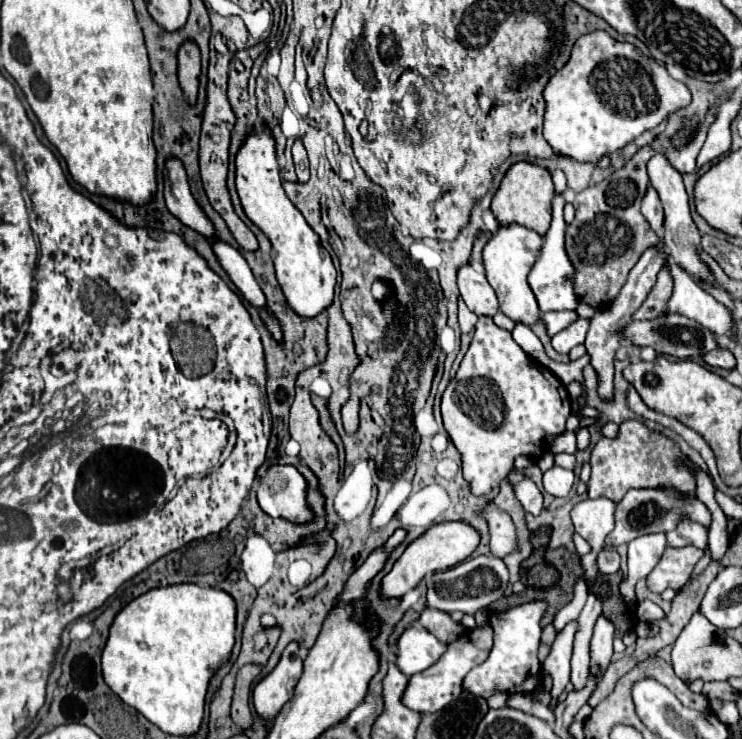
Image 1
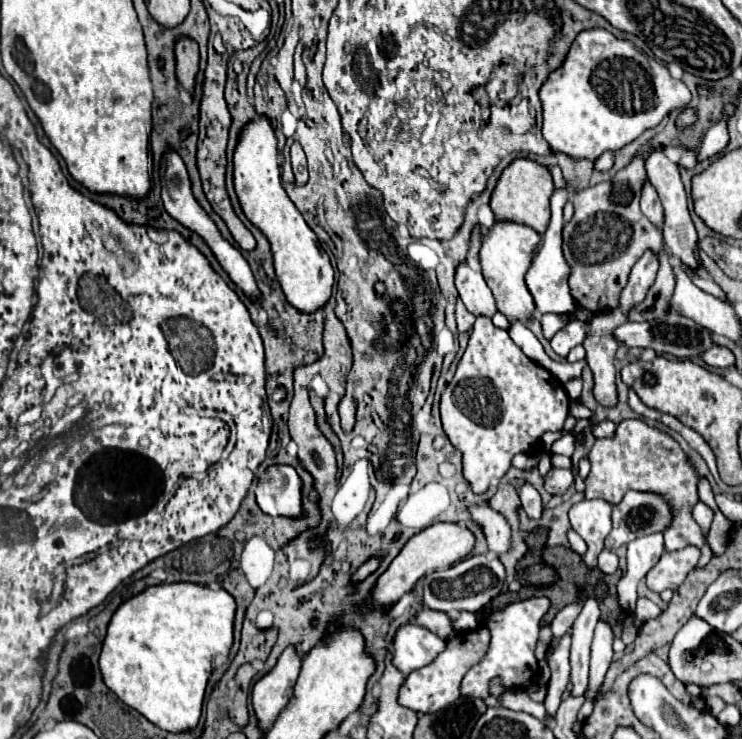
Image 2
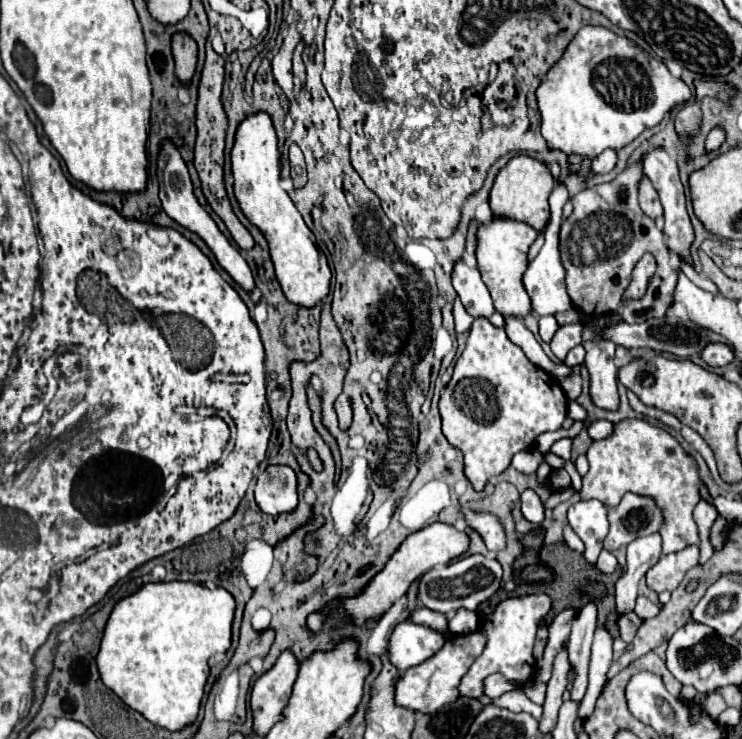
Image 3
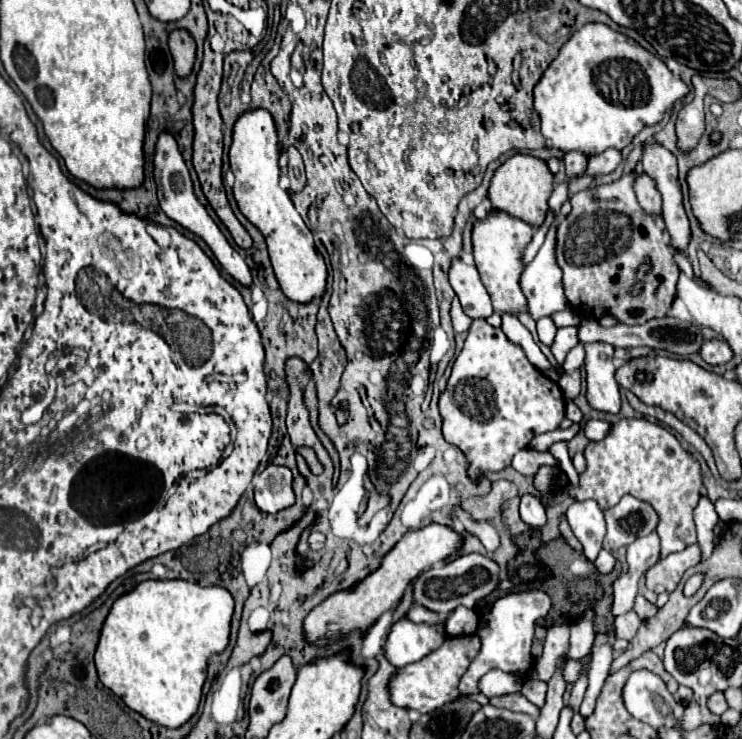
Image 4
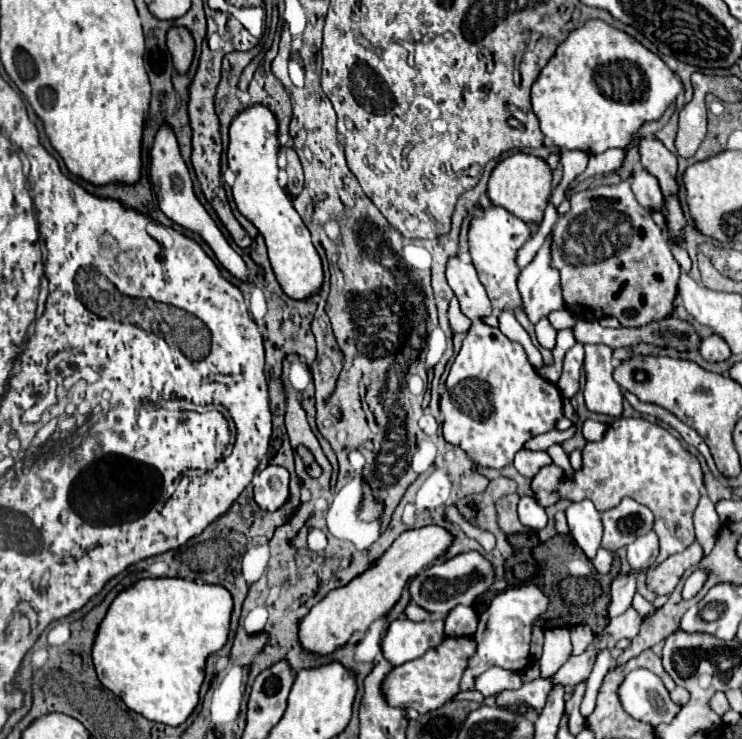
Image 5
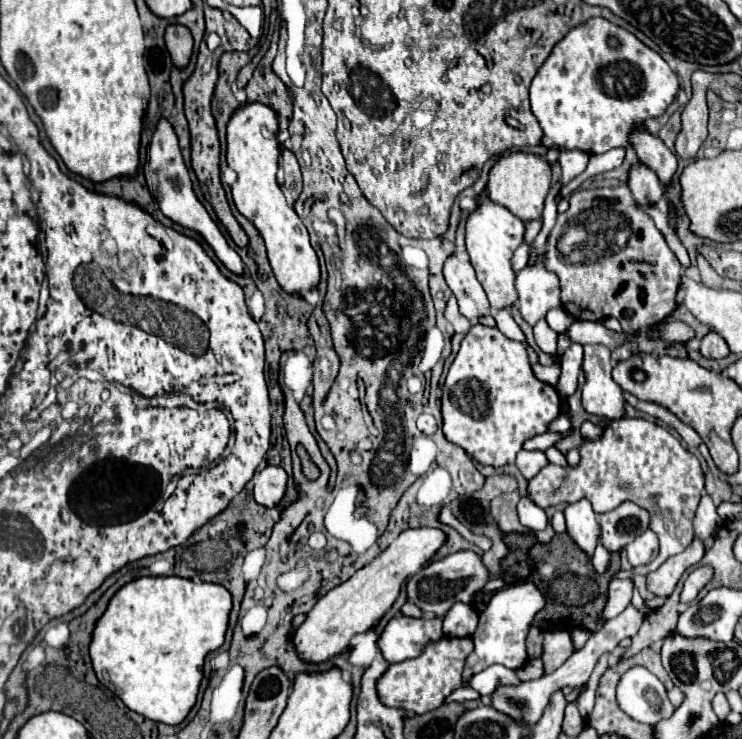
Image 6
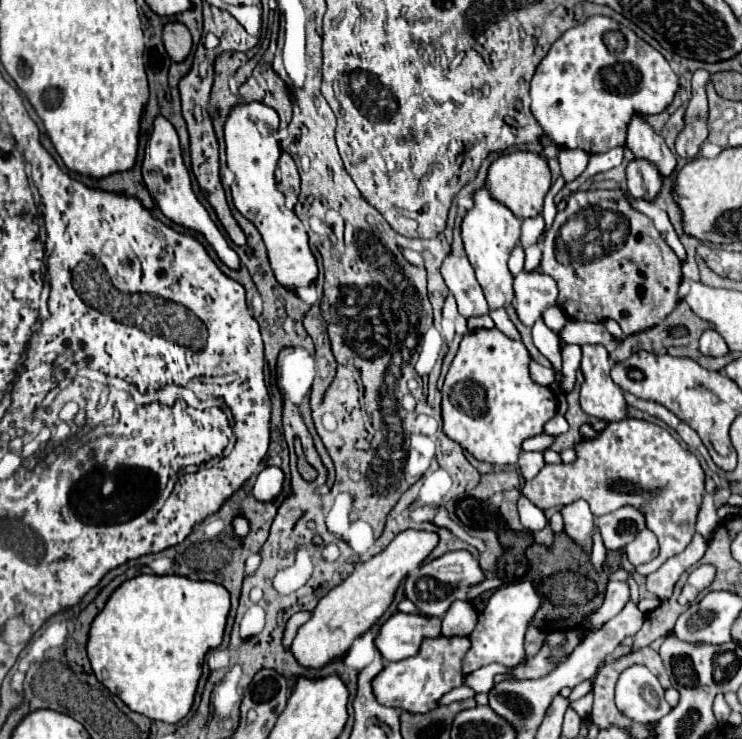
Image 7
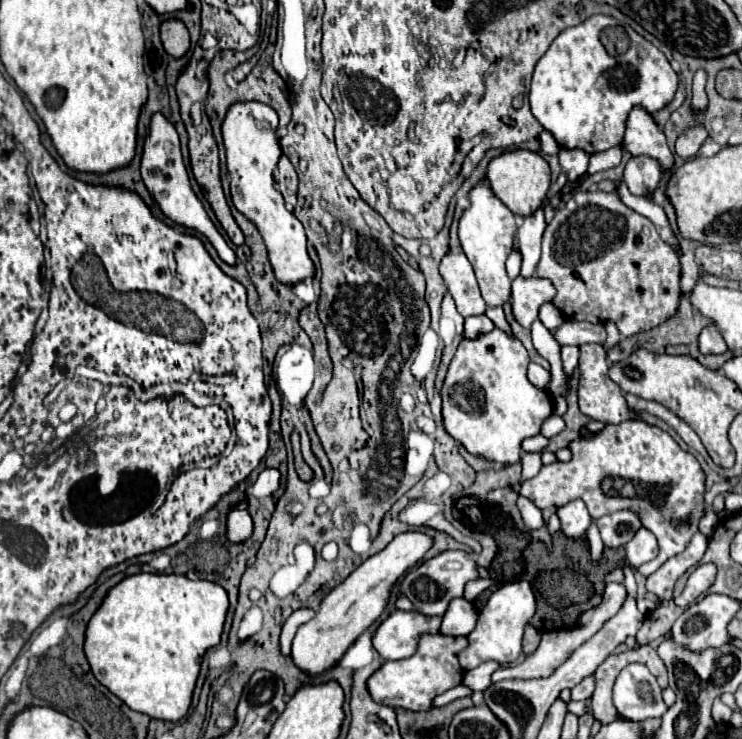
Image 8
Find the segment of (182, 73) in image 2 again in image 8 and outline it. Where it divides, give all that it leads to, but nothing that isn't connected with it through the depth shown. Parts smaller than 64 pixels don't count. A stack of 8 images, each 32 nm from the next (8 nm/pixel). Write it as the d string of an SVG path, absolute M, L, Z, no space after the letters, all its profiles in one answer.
M166 20L160 28L160 38L172 58L182 58L190 48L190 34L180 20Z

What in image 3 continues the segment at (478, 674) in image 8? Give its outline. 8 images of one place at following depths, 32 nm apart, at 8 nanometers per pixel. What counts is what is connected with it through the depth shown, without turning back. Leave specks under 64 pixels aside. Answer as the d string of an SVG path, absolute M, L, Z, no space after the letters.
M492 674L492 676L486 678L486 690L484 692L490 698L498 698L504 692L510 692L510 690L516 690L516 688L518 686L514 682L510 682L510 680L506 680L502 674Z

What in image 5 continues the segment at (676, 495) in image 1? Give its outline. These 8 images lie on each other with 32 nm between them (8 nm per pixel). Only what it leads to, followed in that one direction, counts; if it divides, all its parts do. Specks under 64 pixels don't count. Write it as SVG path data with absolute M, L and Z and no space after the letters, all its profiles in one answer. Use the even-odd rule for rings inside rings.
M704 494L694 512L694 526L696 526L696 530L702 530L702 534L704 534L704 556L708 556L708 552L712 550L712 546L716 542L716 528L720 524L722 522L716 514L714 502ZM624 498L616 508L610 508L602 514L604 538L602 548L616 552L622 546L628 546L638 534L648 534L654 524L652 510L644 504L638 504L632 498Z

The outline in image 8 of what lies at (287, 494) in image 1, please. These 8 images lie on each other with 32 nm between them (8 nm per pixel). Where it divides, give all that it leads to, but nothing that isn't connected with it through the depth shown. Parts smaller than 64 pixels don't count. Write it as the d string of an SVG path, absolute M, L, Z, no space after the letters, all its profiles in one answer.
M276 468L262 470L260 476L258 476L258 480L252 486L252 494L256 498L268 498L268 496L272 496L278 490L278 486L280 486L280 478L282 478L282 474Z

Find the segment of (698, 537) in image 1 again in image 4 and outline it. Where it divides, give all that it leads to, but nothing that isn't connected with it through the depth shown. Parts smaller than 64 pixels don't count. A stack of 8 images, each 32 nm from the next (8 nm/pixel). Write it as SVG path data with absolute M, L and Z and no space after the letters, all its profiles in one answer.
M646 418L620 420L604 440L590 442L584 456L588 470L580 474L580 486L574 488L568 484L560 488L562 492L570 492L576 500L592 498L604 510L616 506L626 494L650 502L660 516L656 532L662 542L662 558L696 542L692 510L696 508L702 490L700 466L668 430L648 422Z

